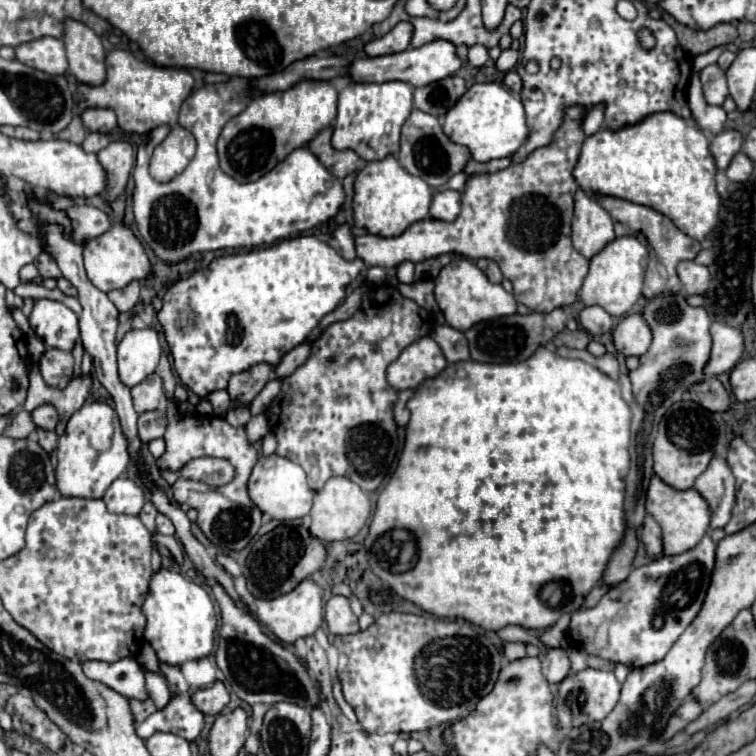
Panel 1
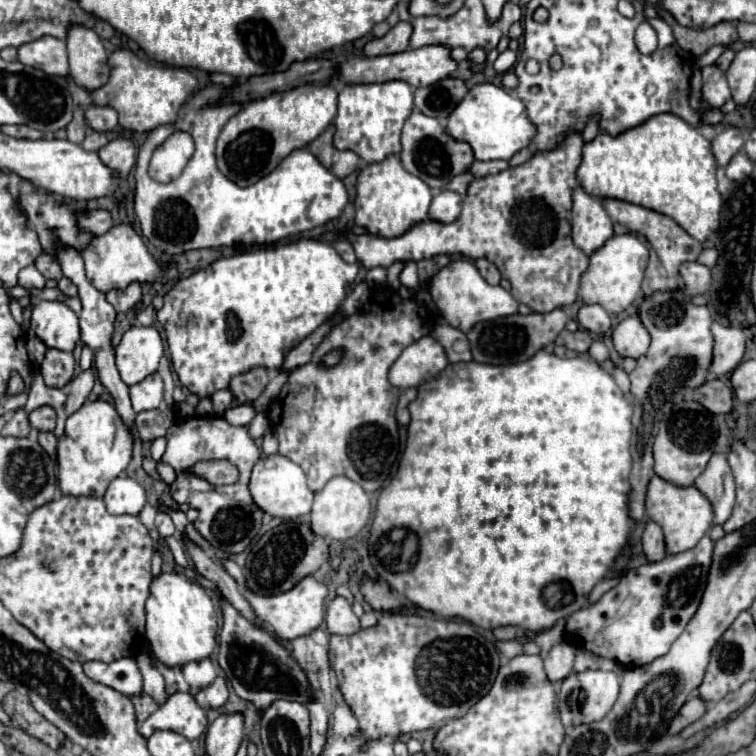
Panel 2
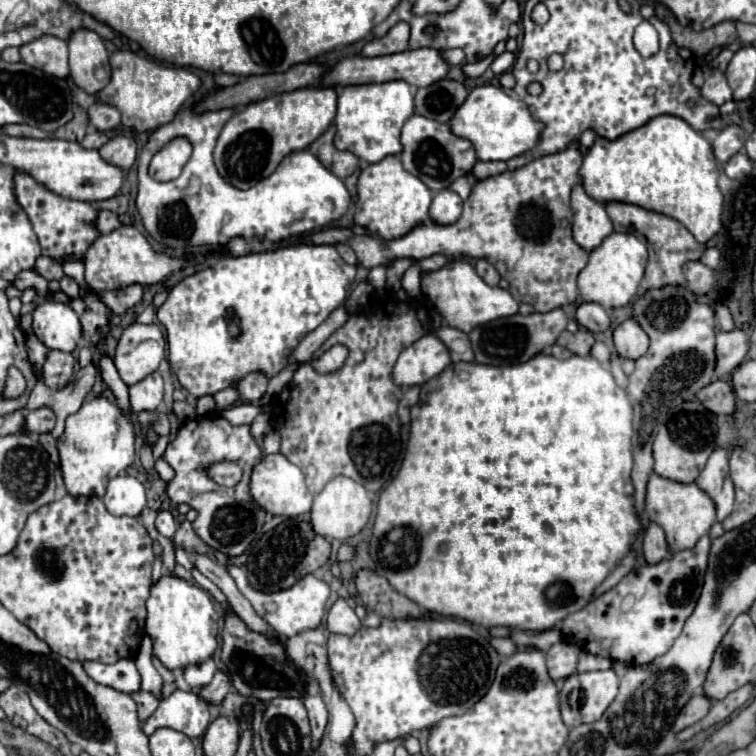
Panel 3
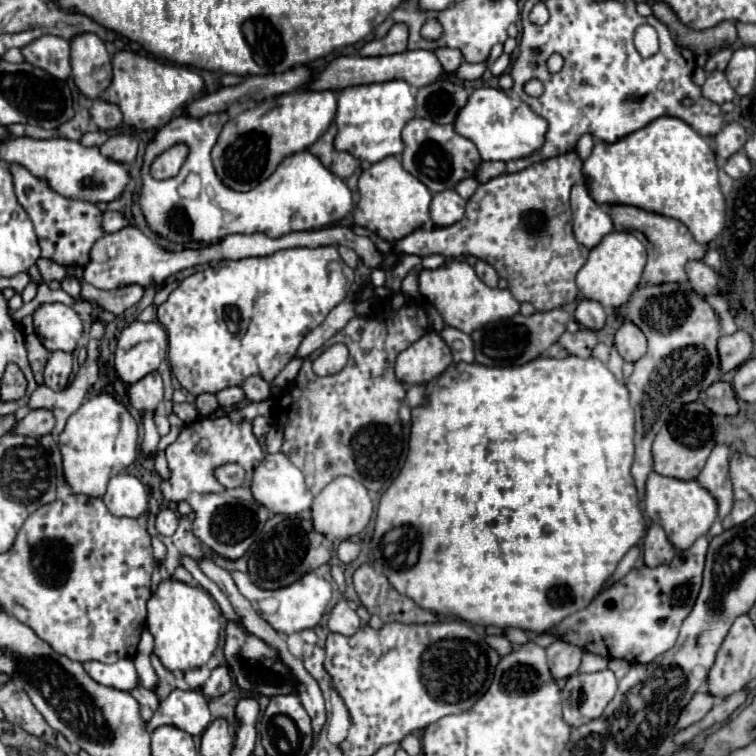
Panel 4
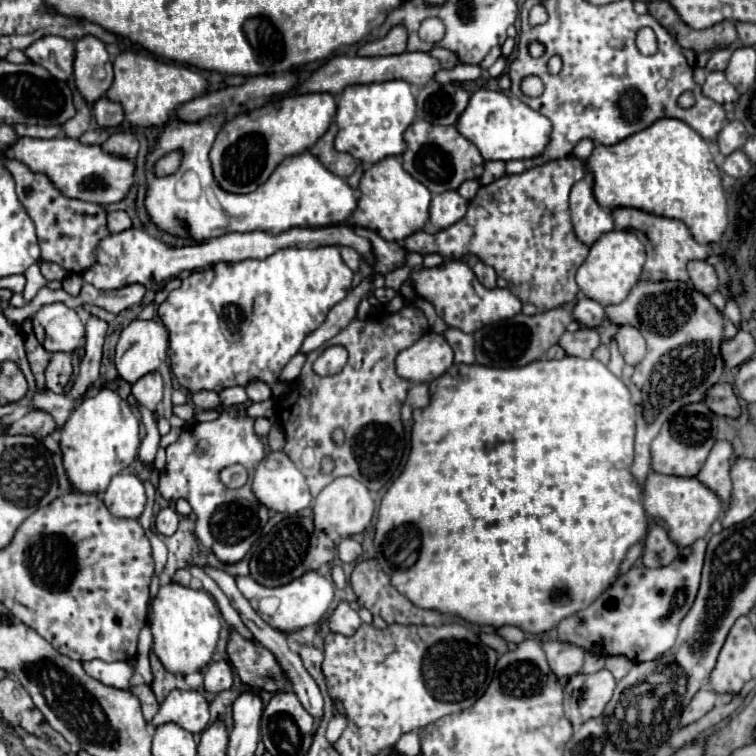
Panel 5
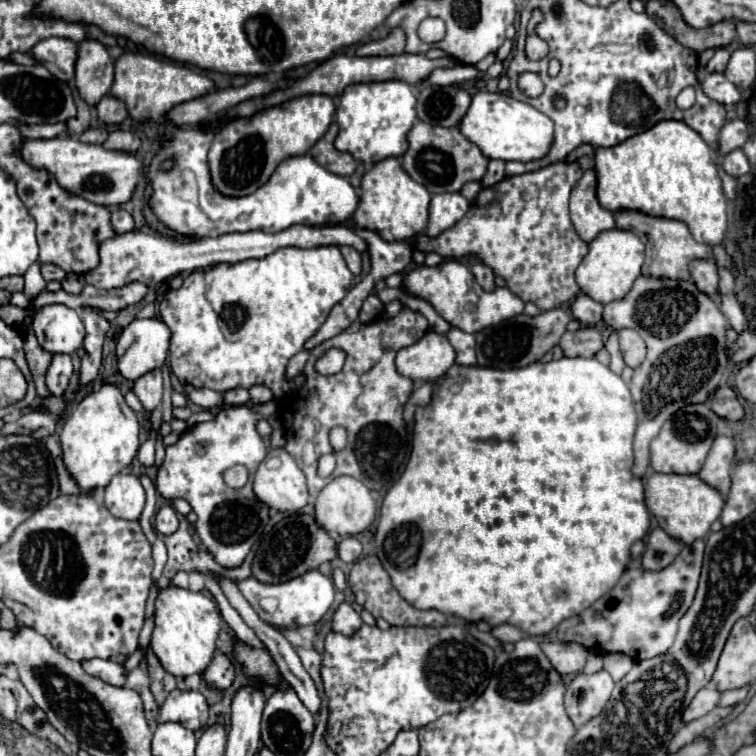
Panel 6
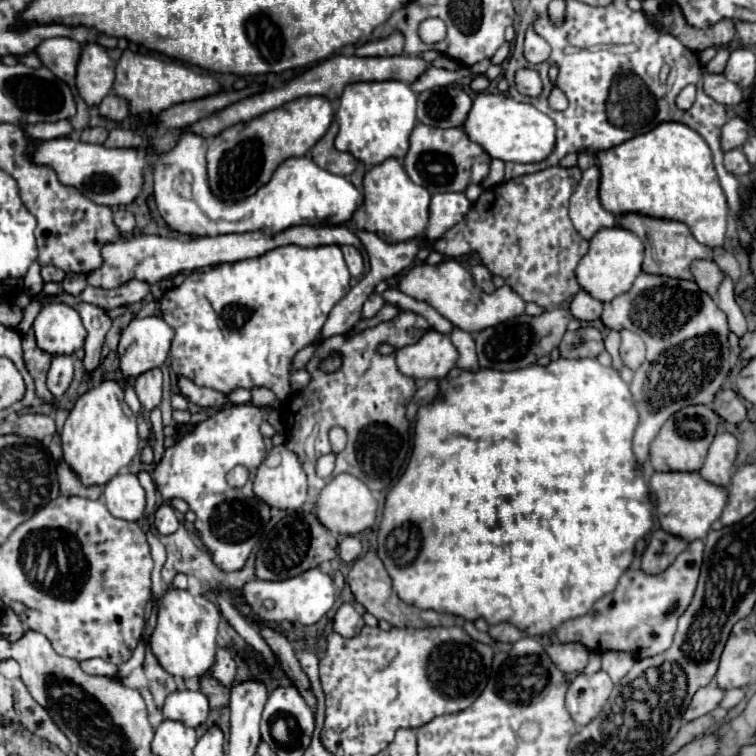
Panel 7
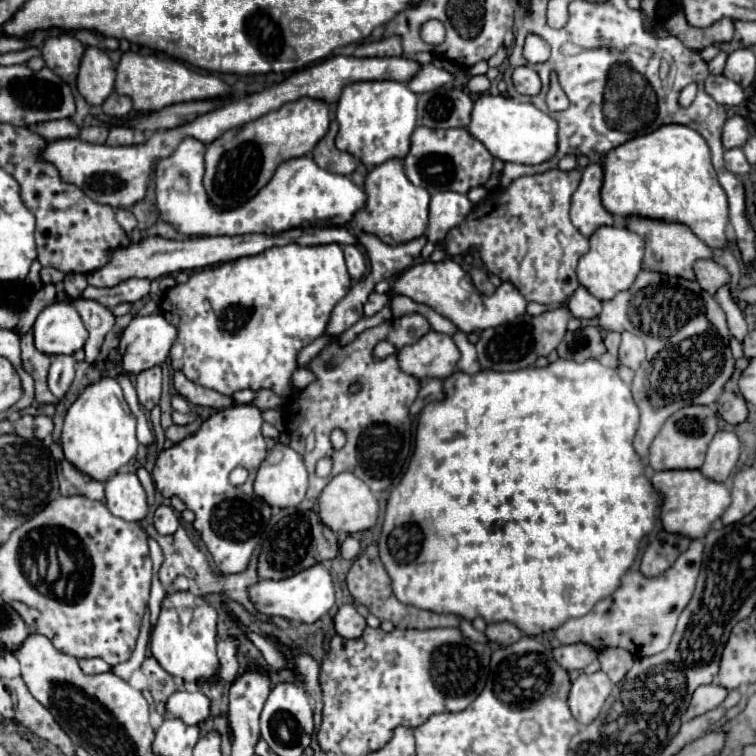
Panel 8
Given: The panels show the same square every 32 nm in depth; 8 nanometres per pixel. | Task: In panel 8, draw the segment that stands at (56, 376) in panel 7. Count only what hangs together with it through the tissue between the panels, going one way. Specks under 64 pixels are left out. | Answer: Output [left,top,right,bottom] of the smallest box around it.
[48,356,74,398]

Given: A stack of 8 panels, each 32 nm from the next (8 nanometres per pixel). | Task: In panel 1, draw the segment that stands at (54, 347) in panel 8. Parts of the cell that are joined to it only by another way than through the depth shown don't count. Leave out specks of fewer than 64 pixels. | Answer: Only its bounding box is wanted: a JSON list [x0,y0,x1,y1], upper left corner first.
[30,300,80,352]

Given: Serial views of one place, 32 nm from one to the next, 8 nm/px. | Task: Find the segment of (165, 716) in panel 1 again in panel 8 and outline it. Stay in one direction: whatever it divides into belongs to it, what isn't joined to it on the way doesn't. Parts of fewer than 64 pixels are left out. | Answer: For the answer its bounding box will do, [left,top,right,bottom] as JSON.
[166,690,210,724]

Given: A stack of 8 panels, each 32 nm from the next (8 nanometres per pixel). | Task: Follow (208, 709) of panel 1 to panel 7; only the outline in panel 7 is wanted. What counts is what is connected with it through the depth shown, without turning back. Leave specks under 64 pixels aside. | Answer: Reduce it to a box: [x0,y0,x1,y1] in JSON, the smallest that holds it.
[212,646,236,686]

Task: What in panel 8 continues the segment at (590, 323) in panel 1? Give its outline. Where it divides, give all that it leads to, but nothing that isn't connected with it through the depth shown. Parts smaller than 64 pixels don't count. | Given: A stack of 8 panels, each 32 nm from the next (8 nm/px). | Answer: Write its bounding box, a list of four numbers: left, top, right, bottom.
[568,286,602,320]

